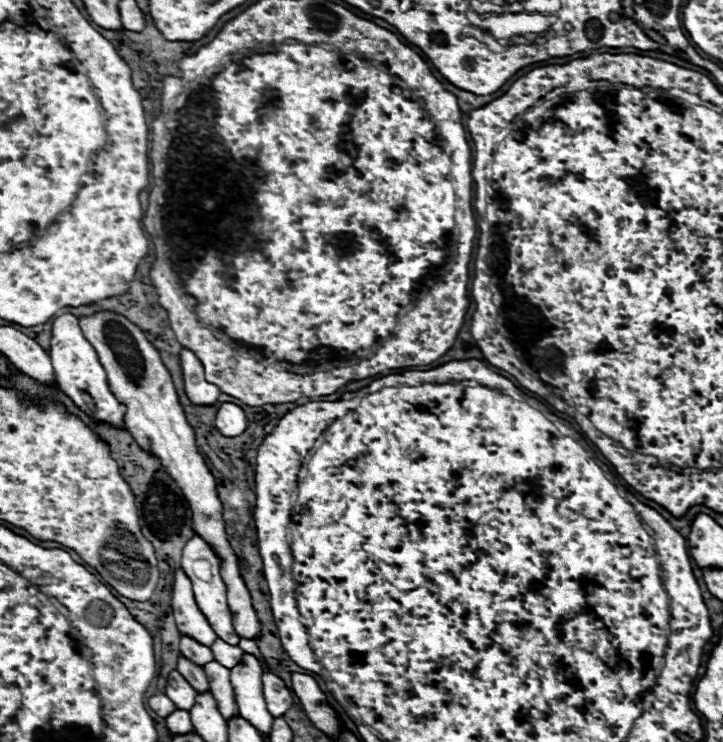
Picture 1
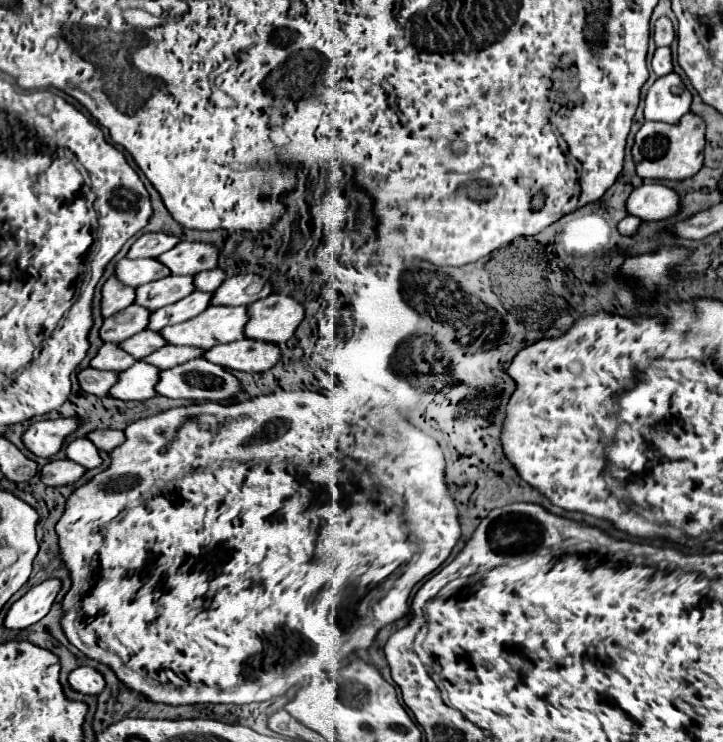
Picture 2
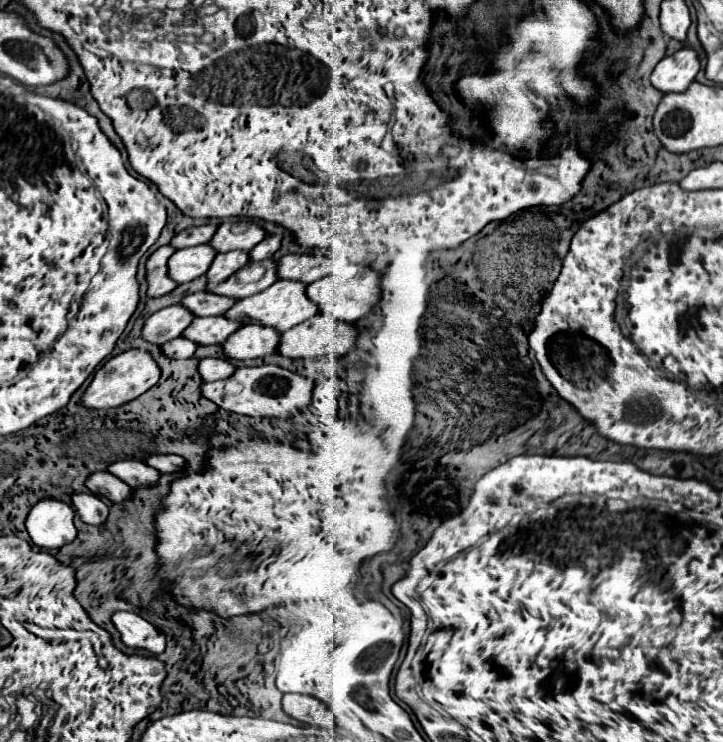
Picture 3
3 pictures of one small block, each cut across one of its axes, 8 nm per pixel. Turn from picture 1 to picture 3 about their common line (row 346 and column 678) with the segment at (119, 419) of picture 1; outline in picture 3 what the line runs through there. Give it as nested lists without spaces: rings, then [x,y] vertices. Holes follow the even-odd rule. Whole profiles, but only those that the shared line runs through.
[[[682,48],[656,64],[654,72],[650,74],[650,82],[662,94],[684,92],[692,84],[698,70],[700,70],[698,54],[692,48]]]

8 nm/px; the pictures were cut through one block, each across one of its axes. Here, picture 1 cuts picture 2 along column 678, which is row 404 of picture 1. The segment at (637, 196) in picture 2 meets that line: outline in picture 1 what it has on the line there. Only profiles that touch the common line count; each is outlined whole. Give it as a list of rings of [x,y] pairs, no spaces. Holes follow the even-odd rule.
[[[182,348],[180,352],[180,366],[182,366],[182,378],[184,378],[184,390],[186,396],[194,402],[194,404],[214,404],[220,396],[220,388],[216,388],[214,384],[210,384],[204,378],[204,366],[200,364],[200,360],[196,358],[196,354],[188,348]]]

